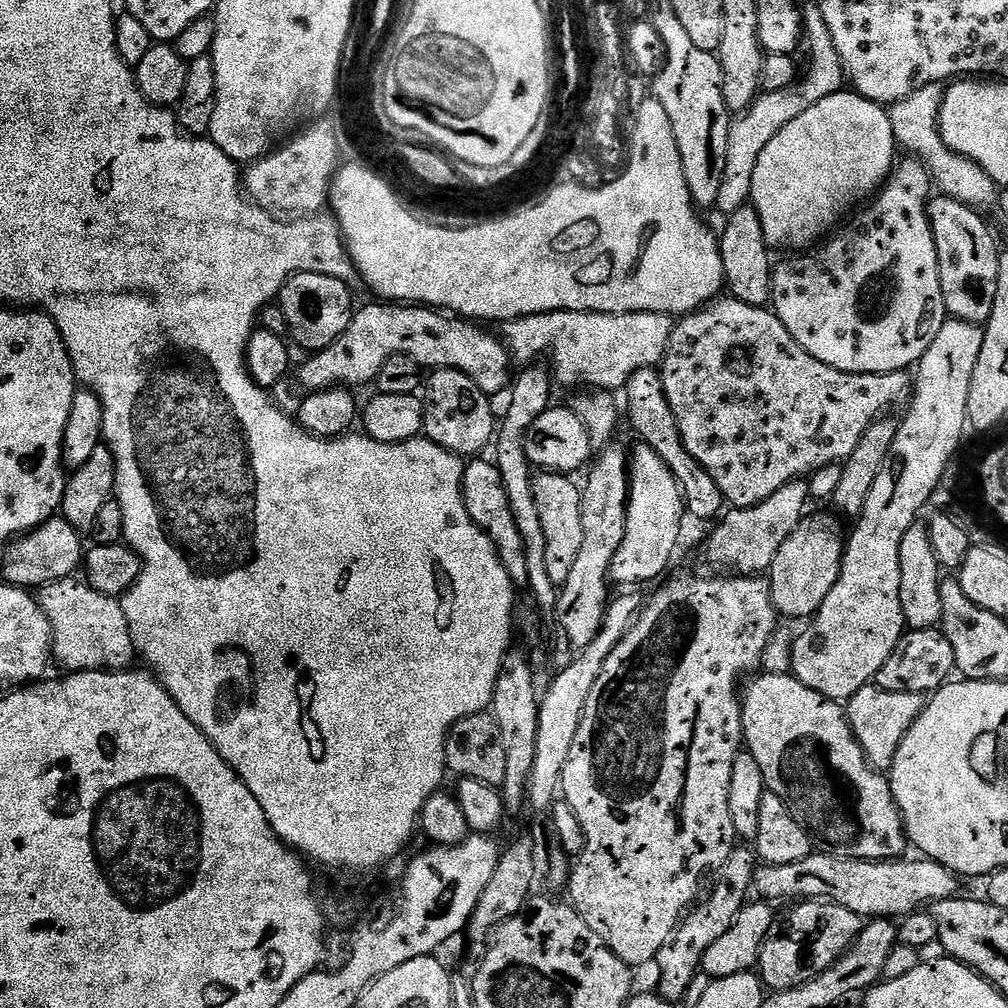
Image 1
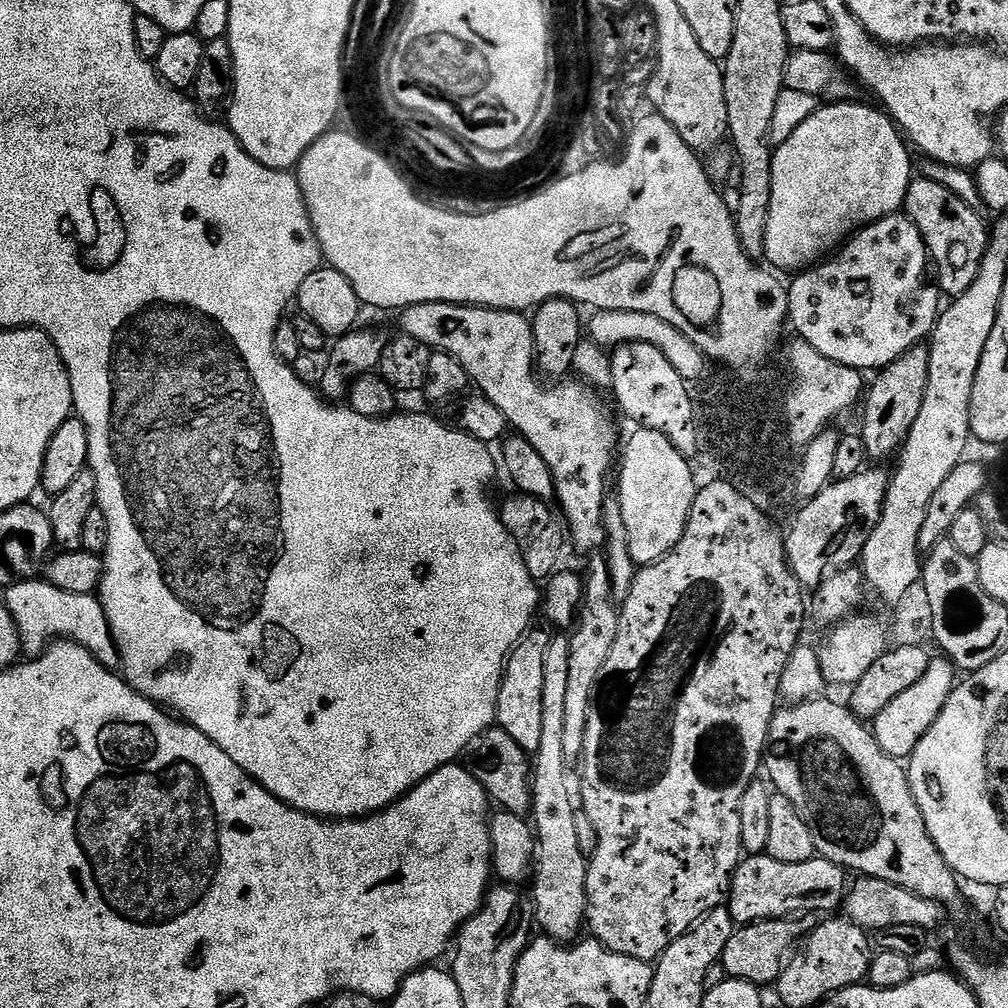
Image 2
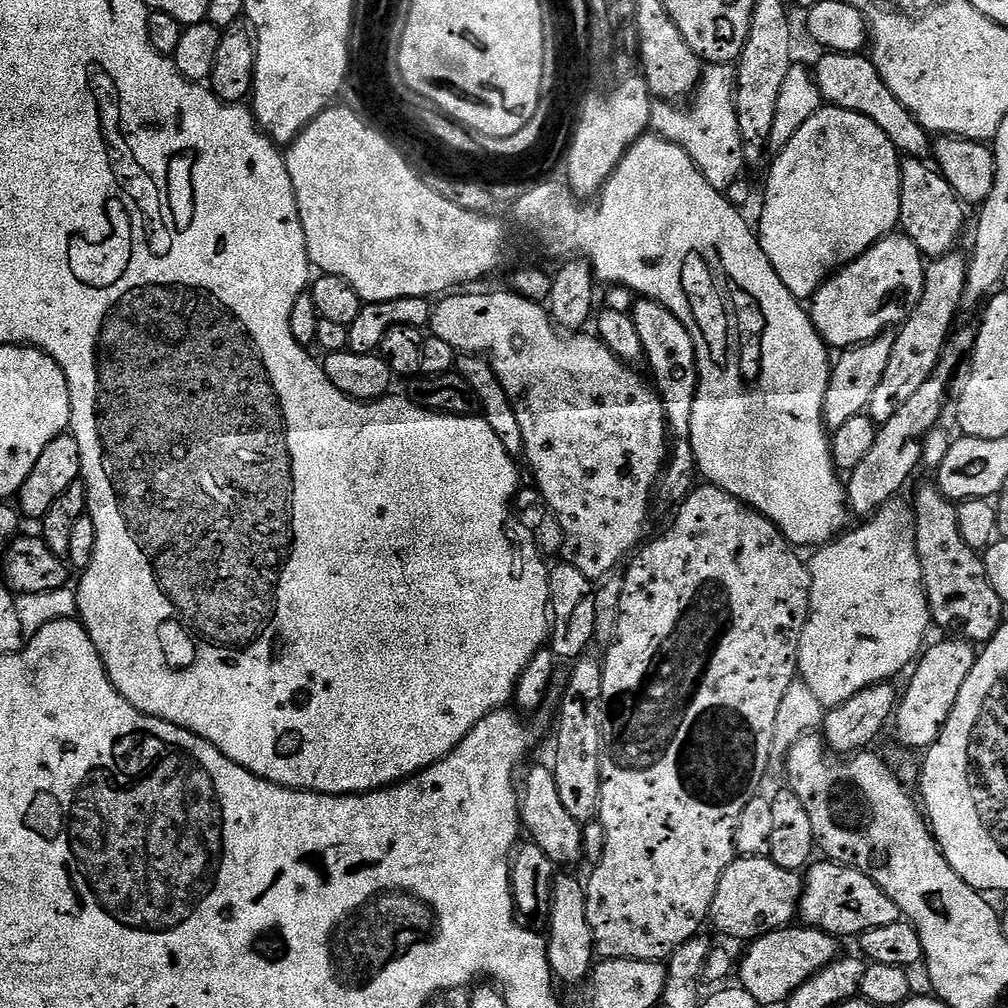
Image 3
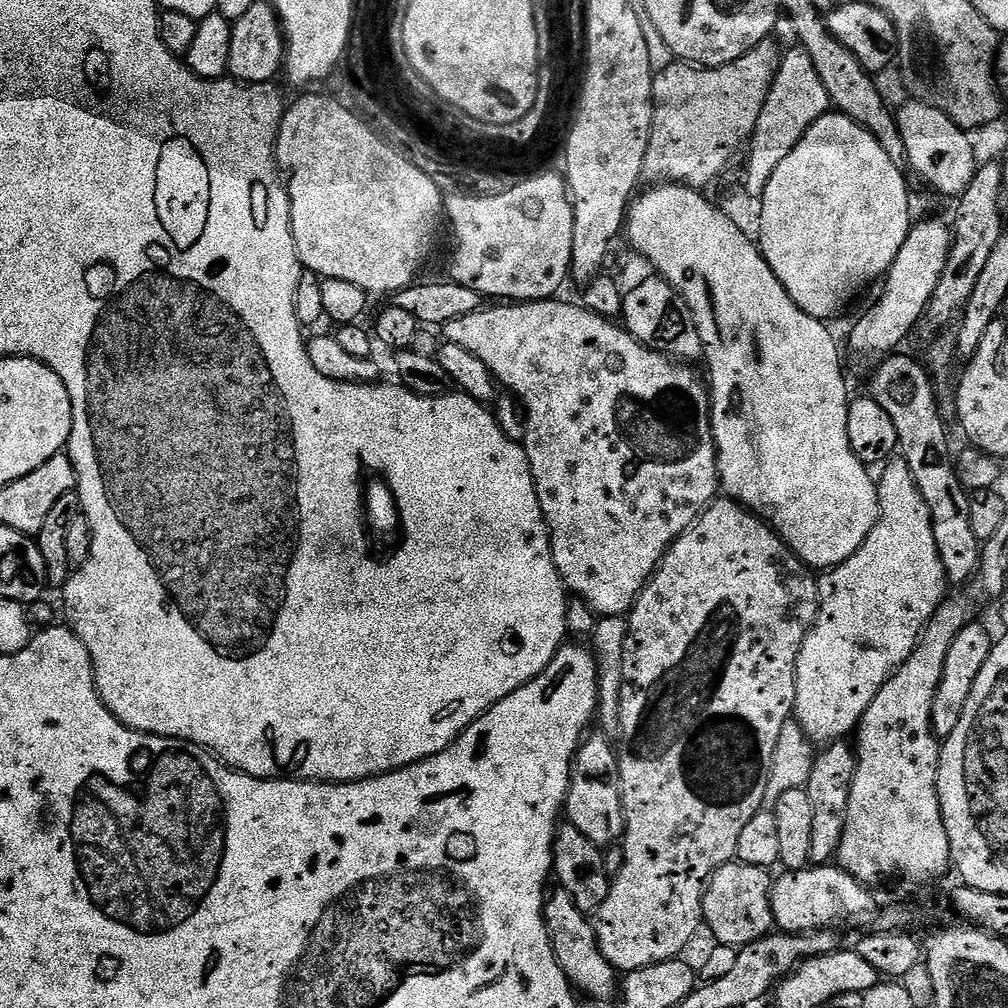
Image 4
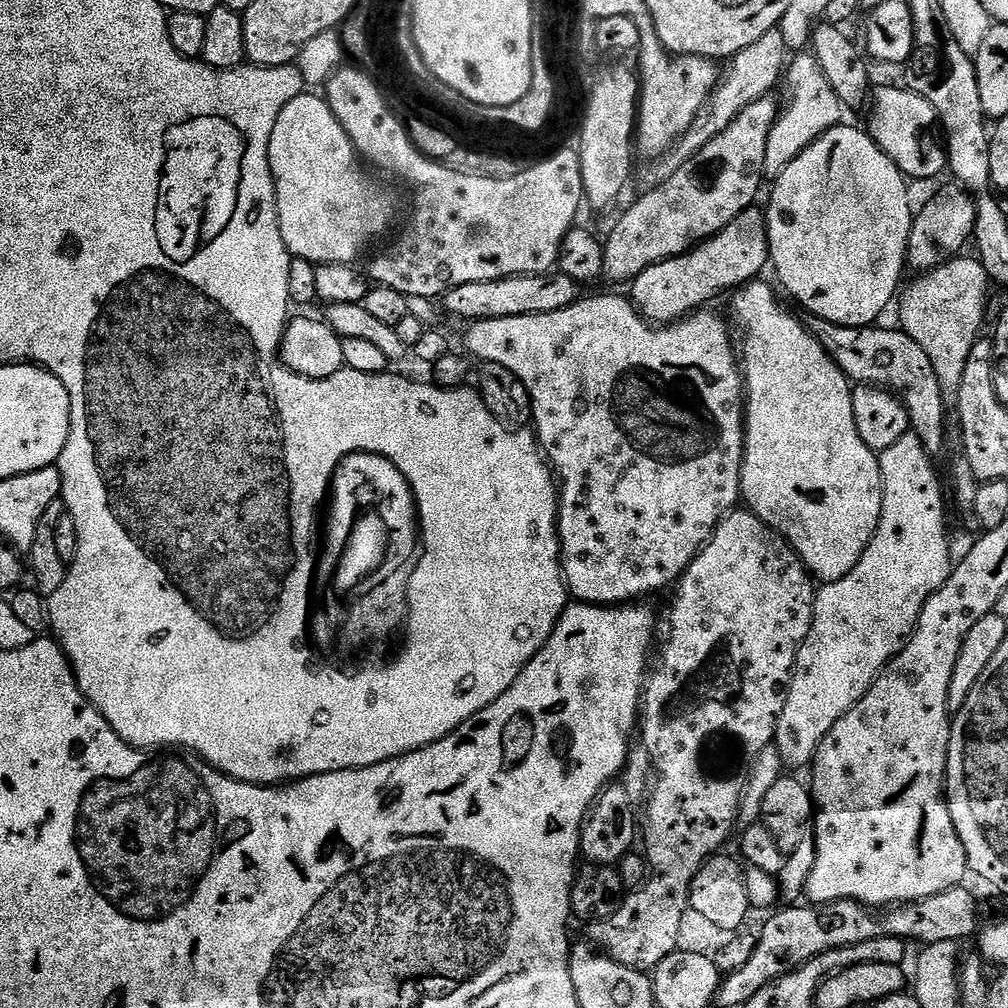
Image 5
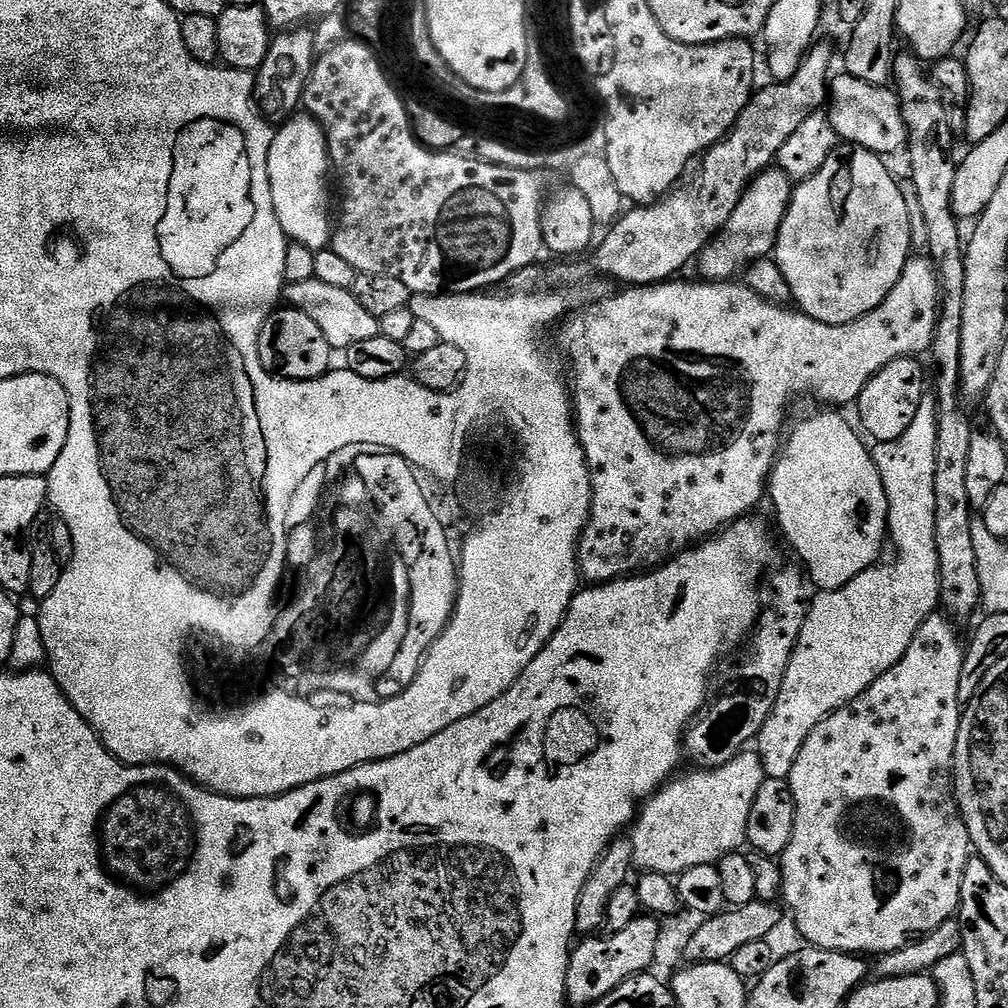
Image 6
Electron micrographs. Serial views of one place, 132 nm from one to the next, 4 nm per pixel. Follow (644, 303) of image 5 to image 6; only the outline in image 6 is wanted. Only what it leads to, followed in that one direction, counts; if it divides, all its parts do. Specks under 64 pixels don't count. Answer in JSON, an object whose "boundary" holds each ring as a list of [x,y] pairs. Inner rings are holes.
{"boundary":[[[779,166],[767,168],[752,179],[738,206],[734,206],[734,214],[730,214],[722,231],[704,247],[698,257],[698,264],[704,267],[703,279],[709,282],[732,280],[739,277],[749,264],[775,253],[780,227],[792,201],[793,187],[793,180]]]}

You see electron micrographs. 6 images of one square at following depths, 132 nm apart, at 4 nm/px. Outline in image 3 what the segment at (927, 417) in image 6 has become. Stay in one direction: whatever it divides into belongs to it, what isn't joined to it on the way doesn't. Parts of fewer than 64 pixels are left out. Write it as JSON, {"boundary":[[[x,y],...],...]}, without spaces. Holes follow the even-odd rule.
{"boundary":[[[896,498],[889,500],[871,519],[861,523],[864,525],[857,532],[849,531],[817,547],[812,560],[807,561],[812,579],[810,611],[808,625],[800,635],[798,676],[826,706],[841,704],[870,686],[891,681],[891,676],[907,669],[925,647],[924,635],[928,624],[930,628],[933,623],[932,612],[928,609],[924,575],[916,553],[914,512],[900,502]]]}

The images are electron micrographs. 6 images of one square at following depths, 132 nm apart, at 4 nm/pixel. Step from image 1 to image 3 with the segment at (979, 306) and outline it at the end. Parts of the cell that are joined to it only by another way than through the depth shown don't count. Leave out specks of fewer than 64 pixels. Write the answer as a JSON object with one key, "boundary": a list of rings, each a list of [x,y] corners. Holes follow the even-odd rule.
{"boundary":[[[923,160],[900,161],[900,223],[903,235],[908,236],[914,246],[918,246],[921,256],[935,258],[946,256],[957,247],[964,232],[964,211],[960,195]]]}

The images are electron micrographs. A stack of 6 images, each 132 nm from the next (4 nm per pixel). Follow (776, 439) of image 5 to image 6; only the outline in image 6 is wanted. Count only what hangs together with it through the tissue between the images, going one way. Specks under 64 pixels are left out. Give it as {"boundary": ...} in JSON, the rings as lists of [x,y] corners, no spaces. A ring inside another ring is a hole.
{"boundary":[[[820,411],[824,412],[816,412],[798,421],[792,433],[786,436],[772,467],[772,474],[768,477],[766,496],[769,501],[772,499],[781,534],[800,555],[799,563],[807,579],[811,583],[813,580],[817,589],[829,592],[846,586],[850,578],[862,574],[883,557],[880,555],[884,552],[884,540],[886,544],[889,539],[888,499],[869,445],[860,441],[861,433],[854,424],[852,429],[851,422],[840,413],[843,411]]]}

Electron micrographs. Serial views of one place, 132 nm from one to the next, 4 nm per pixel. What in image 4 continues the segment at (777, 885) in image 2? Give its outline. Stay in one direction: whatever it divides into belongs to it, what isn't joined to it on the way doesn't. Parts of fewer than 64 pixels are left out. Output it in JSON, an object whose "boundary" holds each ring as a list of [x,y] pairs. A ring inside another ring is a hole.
{"boundary":[[[739,862],[723,864],[713,872],[704,890],[703,923],[719,943],[743,946],[773,931],[772,882],[773,877],[765,869]]]}

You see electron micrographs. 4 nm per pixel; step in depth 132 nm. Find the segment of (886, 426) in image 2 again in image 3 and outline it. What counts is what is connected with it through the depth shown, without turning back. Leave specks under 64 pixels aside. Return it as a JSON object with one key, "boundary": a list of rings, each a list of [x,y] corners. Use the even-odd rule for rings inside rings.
{"boundary":[[[953,250],[946,256],[937,256],[925,267],[924,289],[918,306],[912,311],[911,316],[900,325],[892,341],[890,350],[890,362],[886,365],[886,374],[882,374],[882,382],[874,389],[874,398],[870,398],[867,415],[871,416],[875,424],[882,425],[890,422],[902,405],[910,399],[918,390],[922,390],[922,382],[932,376],[932,371],[938,366],[940,356],[944,352],[944,345],[950,340],[953,333],[956,315],[960,312],[960,304],[965,303],[964,290],[966,278],[968,277],[968,260],[959,256],[959,251]]]}

